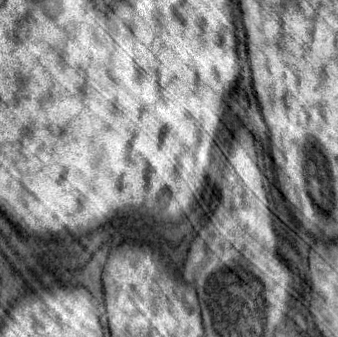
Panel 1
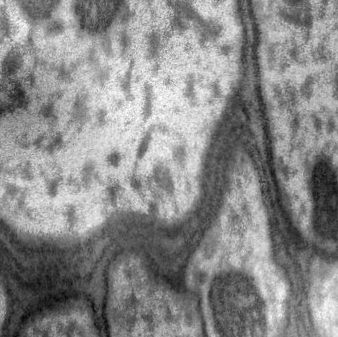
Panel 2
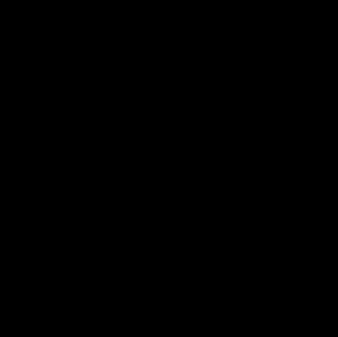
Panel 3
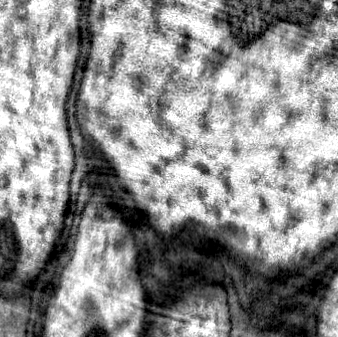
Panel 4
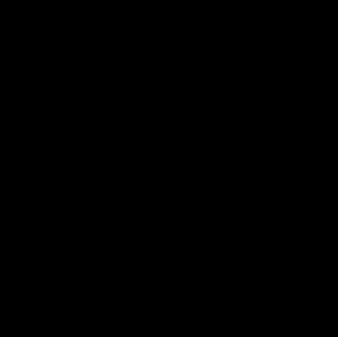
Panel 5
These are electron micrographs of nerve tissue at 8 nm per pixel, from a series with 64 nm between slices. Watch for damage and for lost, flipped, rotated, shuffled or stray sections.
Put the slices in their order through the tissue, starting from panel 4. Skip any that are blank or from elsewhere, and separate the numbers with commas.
4, 2, 1

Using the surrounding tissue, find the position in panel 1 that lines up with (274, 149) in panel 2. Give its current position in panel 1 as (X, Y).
(272, 147)

